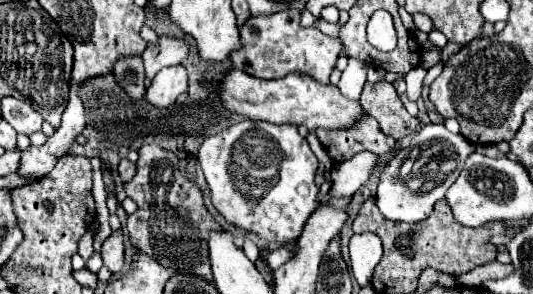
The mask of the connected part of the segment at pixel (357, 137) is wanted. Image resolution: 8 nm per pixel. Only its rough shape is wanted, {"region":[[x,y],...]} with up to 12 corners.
{"region":[[371,115],[351,127],[315,129],[329,159],[345,163],[359,151],[387,155],[387,137]]}

